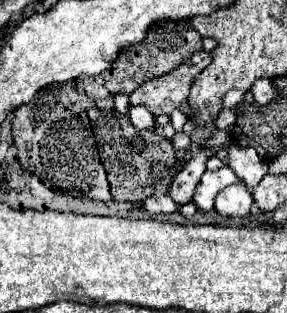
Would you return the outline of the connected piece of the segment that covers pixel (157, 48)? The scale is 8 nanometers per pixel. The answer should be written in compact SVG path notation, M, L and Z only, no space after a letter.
M159 20L157 24L149 26L147 36L141 44L133 44L129 48L121 48L117 60L101 72L99 76L79 76L75 80L75 90L81 94L87 94L93 100L109 98L113 94L131 94L137 86L141 86L147 80L153 80L161 74L167 74L175 70L179 64L189 60L189 56L197 50L201 50L201 34L195 32L195 28L189 24L189 20Z

